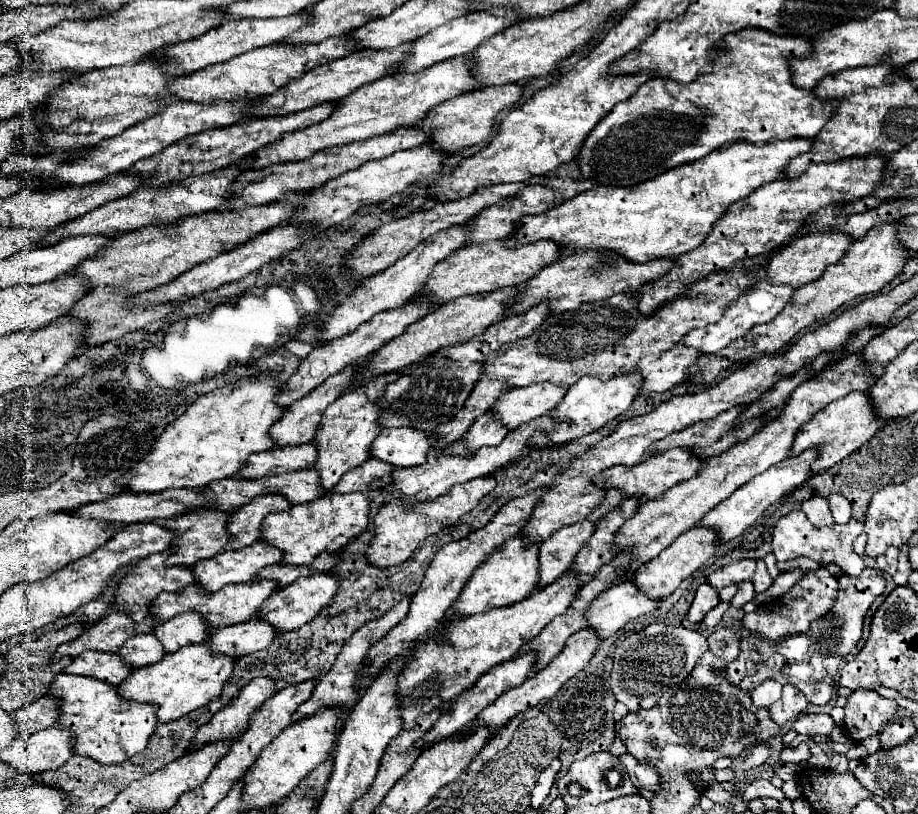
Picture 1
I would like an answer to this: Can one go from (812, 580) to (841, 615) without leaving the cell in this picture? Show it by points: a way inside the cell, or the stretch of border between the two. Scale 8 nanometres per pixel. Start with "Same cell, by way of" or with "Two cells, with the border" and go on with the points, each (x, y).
Two cells, with the border (789, 638), (798, 634), (805, 634), (818, 618), (826, 617), (826, 614), (830, 613), (838, 595), (839, 584), (837, 577)

